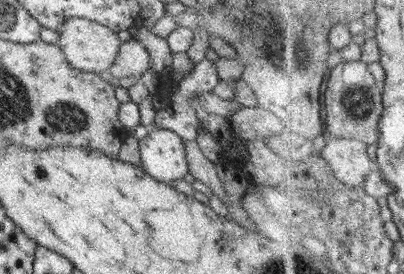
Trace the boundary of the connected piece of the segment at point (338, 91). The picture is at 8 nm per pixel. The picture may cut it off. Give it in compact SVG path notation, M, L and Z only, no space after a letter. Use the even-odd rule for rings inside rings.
M362 60L336 62L332 64L328 79L324 87L324 130L329 137L358 139L366 144L379 142L380 136L380 119L384 112L383 103L384 84L379 83L372 74L369 64Z

